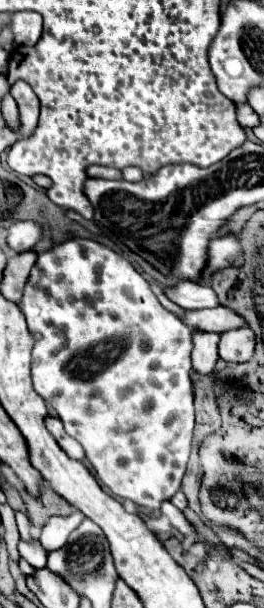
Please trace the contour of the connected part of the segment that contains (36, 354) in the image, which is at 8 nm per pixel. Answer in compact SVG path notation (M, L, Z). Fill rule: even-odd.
M73 238L63 244L57 244L49 250L45 250L29 276L29 282L23 292L21 300L21 310L27 318L29 332L37 338L33 344L33 364L31 364L31 374L33 374L33 386L35 392L43 398L48 411L52 408L57 410L67 434L71 434L81 446L85 448L85 456L89 458L91 466L97 472L97 478L117 496L133 500L137 506L145 508L159 508L163 500L169 500L179 488L181 488L181 478L185 474L185 466L189 460L191 452L191 438L193 438L193 426L195 426L195 416L193 416L193 382L191 382L191 352L193 352L193 330L181 322L173 312L161 306L157 296L153 294L149 282L135 270L135 266L125 260L121 254L113 252L109 246L99 244L89 238Z

